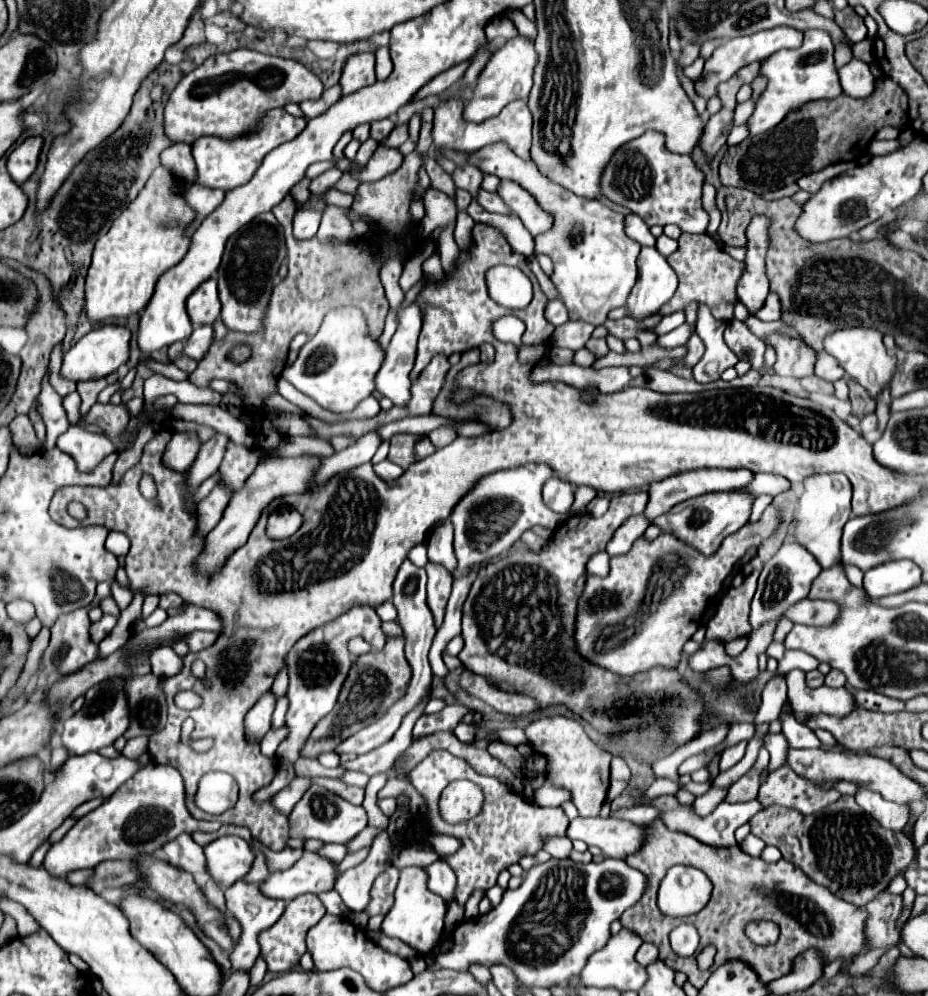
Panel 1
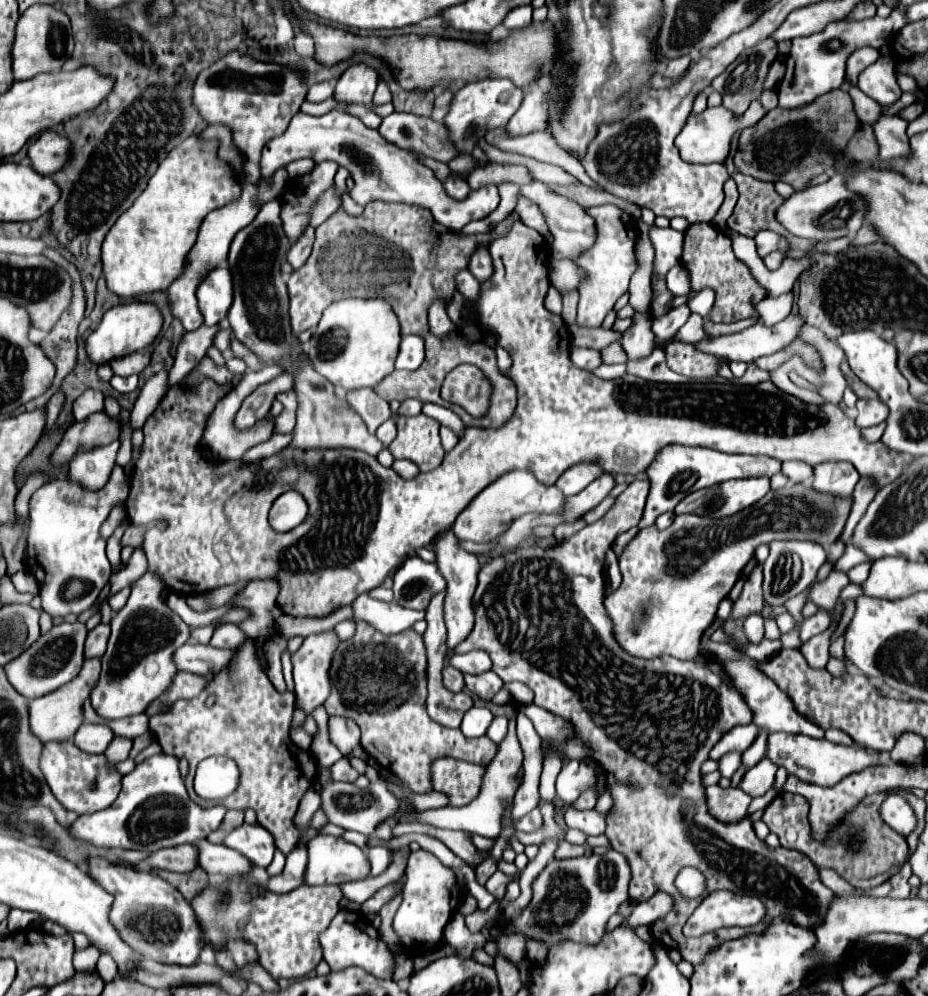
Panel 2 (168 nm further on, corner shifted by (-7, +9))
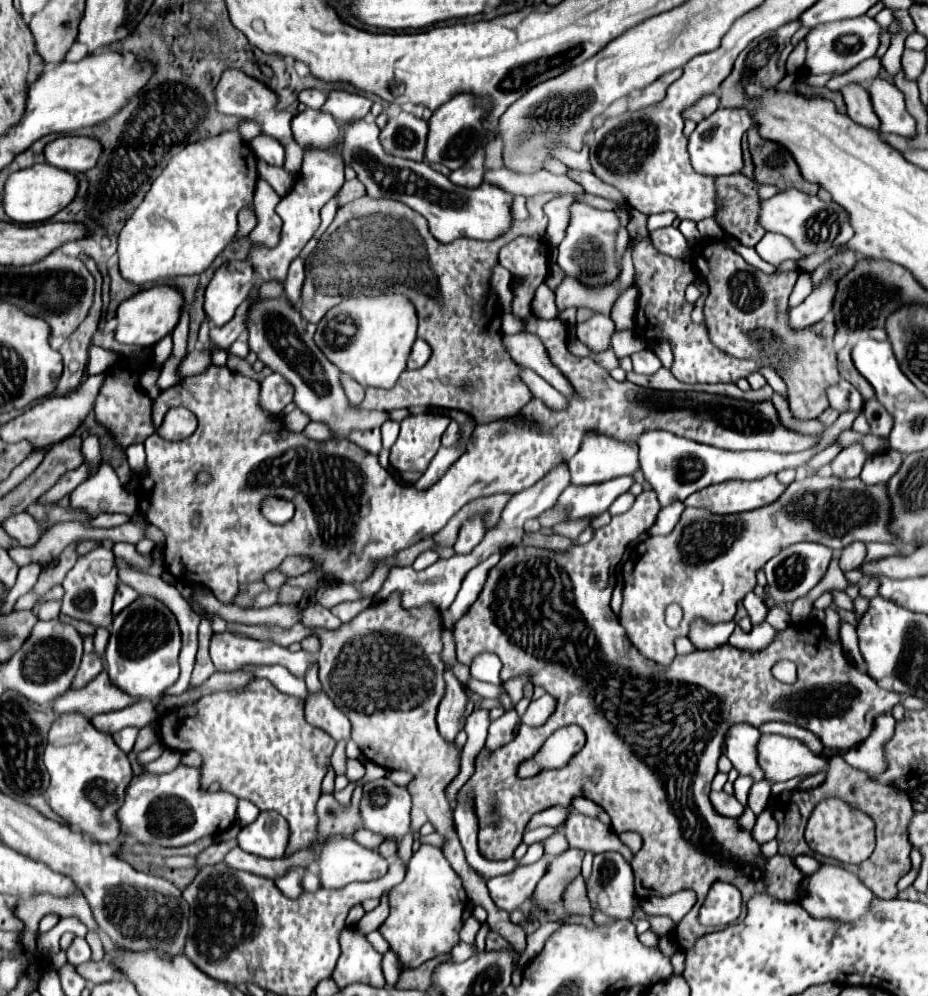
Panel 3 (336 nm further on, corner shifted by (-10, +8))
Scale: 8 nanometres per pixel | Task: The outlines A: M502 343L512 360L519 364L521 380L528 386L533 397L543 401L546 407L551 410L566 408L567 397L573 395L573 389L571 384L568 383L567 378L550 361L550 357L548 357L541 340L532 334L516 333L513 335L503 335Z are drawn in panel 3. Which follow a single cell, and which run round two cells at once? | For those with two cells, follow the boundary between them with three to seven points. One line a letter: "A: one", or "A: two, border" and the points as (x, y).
A: two, border (519, 367), (524, 365), (533, 369), (566, 397)

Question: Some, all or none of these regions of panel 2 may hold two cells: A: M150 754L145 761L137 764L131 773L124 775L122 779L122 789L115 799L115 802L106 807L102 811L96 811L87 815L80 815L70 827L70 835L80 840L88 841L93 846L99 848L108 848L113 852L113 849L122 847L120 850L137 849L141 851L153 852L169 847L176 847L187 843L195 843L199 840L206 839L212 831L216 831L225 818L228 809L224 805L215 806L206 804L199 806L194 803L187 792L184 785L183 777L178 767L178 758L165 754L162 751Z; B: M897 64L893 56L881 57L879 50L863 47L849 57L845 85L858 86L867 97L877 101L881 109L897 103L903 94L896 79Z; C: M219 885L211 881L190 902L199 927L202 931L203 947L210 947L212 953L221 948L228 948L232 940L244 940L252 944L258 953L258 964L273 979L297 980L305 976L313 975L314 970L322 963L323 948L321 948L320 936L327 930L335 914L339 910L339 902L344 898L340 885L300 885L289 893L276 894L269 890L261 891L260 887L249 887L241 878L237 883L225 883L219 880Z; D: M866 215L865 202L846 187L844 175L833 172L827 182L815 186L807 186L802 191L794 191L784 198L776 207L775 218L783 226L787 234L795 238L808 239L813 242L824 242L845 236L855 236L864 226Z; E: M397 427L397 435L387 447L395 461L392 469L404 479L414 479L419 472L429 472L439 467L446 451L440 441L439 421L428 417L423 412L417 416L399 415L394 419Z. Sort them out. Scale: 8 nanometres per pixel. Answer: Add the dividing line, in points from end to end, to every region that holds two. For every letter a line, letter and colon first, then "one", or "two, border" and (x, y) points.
A: one
B: two, border (880, 58), (877, 58), (858, 75), (857, 85)
C: one
D: one
E: two, border (395, 460), (411, 460), (420, 471)

